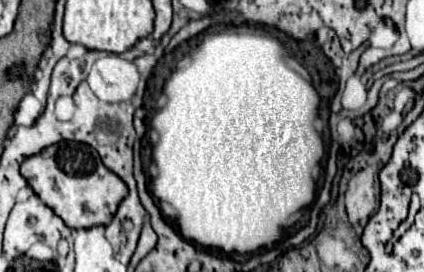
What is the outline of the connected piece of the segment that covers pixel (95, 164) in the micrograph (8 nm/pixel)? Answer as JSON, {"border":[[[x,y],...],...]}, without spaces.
{"border":[[[62,141],[28,157],[20,165],[20,175],[34,189],[40,201],[72,229],[110,225],[118,205],[128,195],[126,183],[102,163],[98,151],[78,141]]]}

